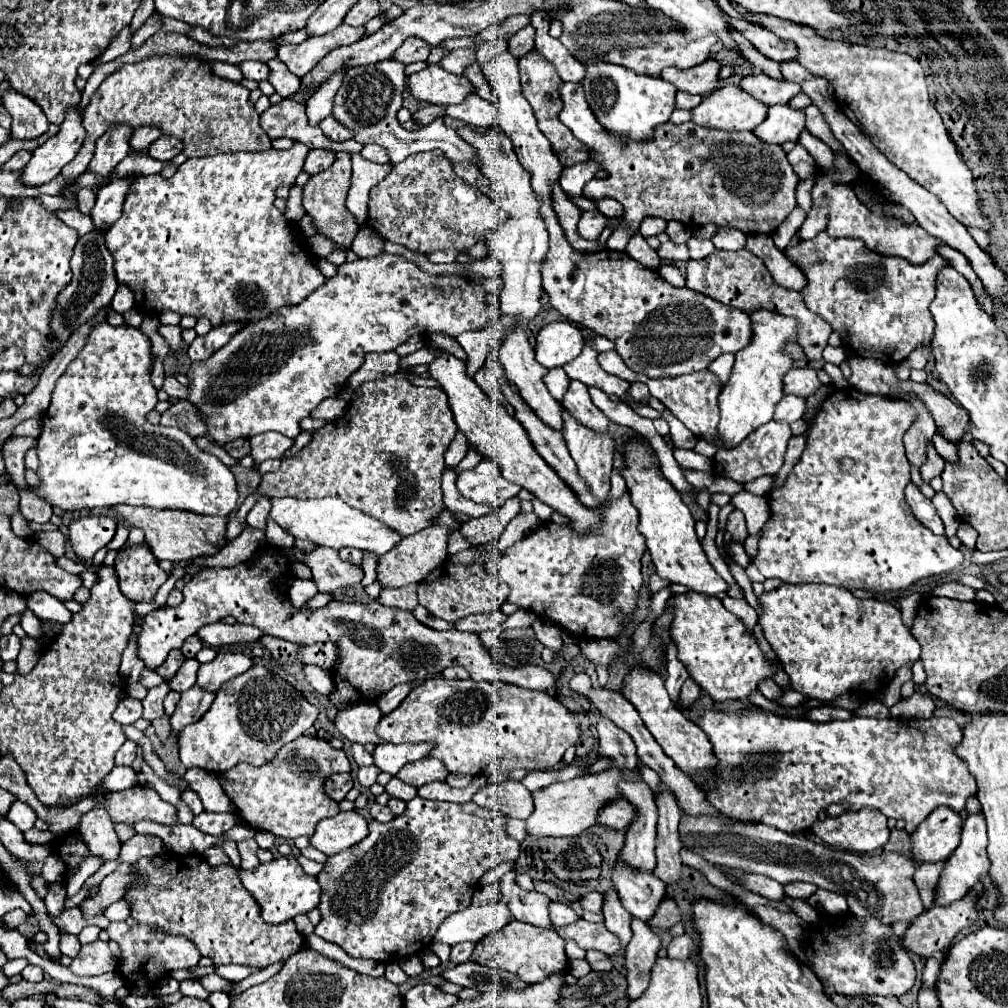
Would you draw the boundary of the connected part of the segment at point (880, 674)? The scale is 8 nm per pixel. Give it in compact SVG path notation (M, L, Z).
M782 584L780 588L762 594L758 600L762 604L760 626L764 630L764 638L786 670L790 690L802 692L808 698L830 704L842 694L852 694L856 698L876 696L888 686L900 666L914 666L914 662L920 658L920 644L904 626L900 610L888 602L874 598L862 600L848 590L828 584Z

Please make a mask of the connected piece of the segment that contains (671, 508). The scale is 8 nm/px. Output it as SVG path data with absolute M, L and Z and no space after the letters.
M630 438L626 446L626 468L622 476L626 478L632 502L640 512L638 528L646 538L646 546L656 566L656 574L670 580L672 584L682 584L692 592L708 596L718 596L720 592L726 592L728 584L716 574L700 546L700 540L694 532L694 518L688 506L682 502L674 486L656 468L656 458L652 456L650 448L636 438Z

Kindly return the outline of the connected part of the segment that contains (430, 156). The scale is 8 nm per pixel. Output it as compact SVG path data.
M438 150L410 154L406 160L392 166L392 172L370 190L368 202L368 226L380 232L388 242L402 244L414 252L430 254L436 250L462 250L466 252L474 244L488 240L488 234L494 234L498 226L506 220L500 204L480 190L468 186L462 178L456 176L452 162Z

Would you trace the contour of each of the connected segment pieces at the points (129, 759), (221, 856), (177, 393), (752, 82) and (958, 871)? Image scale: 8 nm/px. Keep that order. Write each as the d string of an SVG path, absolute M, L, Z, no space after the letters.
M126 740L120 746L120 750L116 752L116 766L130 766L134 762L134 758L136 758L136 748L138 748L136 742Z
M214 844L214 846L206 848L202 856L204 856L204 860L206 860L208 864L212 864L212 866L218 866L218 864L222 864L222 862L230 862L230 860L228 860L228 856L224 854L222 846L218 846L218 844Z
M174 376L164 378L162 390L164 390L170 398L186 398L186 394L188 394L188 388L186 388L186 386L182 386Z
M766 74L744 76L740 80L740 88L744 92L752 94L754 98L760 98L760 102L764 102L766 106L788 104L788 100L792 100L796 94L800 94L798 84L778 82L778 80L772 80L770 76L766 76Z
M982 814L976 816L968 816L962 828L962 840L960 846L954 850L954 854L946 860L946 866L938 878L938 884L934 888L934 904L936 906L950 906L952 902L964 898L968 894L968 890L978 884L982 880L982 876L988 872L990 868L990 860L986 856L986 846L988 846L988 838L986 838L986 822Z

